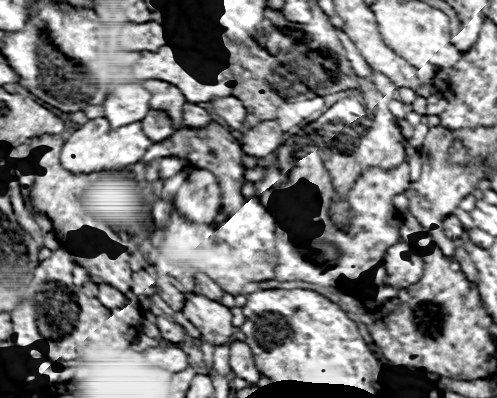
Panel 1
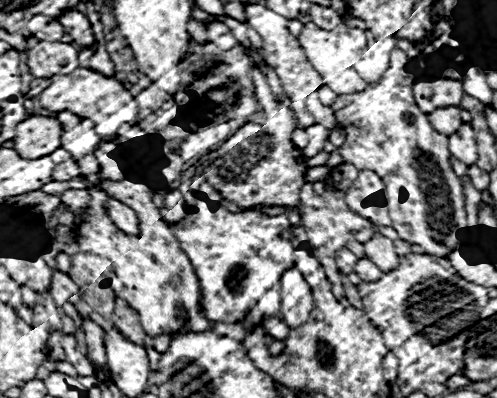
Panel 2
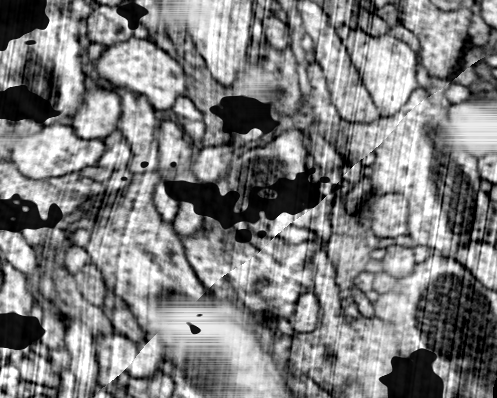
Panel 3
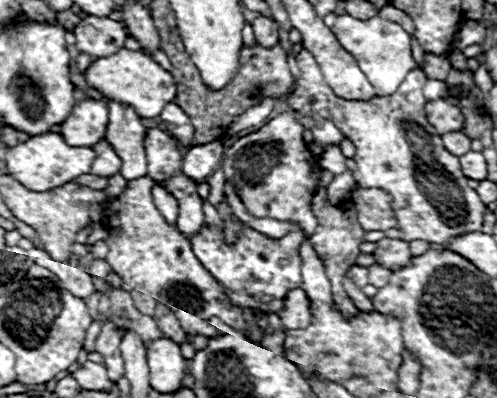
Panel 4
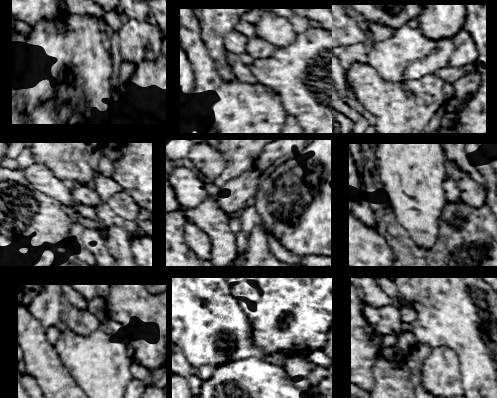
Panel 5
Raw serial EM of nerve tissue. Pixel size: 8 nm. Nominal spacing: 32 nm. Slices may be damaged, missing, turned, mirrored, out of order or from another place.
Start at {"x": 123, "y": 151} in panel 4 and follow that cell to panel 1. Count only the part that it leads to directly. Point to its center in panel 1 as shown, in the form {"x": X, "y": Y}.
{"x": 165, "y": 96}

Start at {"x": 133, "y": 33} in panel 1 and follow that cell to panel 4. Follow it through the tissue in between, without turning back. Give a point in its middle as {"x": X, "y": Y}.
{"x": 96, "y": 37}

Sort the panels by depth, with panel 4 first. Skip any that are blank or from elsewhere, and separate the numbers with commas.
4, 3, 5, 2, 1

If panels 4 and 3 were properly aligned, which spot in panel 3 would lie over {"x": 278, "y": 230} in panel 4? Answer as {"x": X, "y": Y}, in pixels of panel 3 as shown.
{"x": 295, "y": 236}

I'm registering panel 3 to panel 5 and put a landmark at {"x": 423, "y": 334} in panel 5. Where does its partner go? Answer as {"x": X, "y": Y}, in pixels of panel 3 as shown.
{"x": 379, "y": 177}

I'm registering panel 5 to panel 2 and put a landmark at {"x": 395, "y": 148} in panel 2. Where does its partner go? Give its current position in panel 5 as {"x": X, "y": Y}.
{"x": 467, "y": 322}

